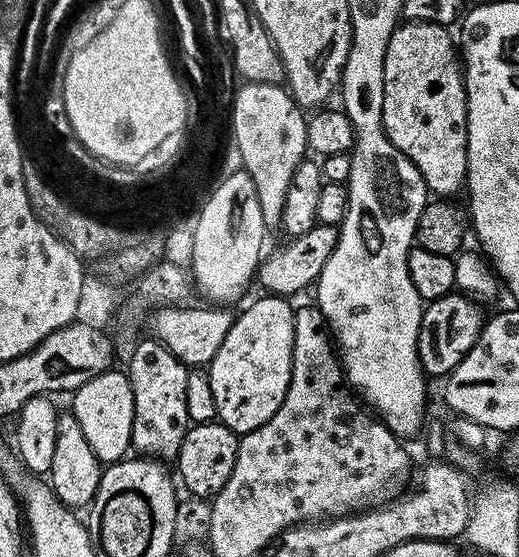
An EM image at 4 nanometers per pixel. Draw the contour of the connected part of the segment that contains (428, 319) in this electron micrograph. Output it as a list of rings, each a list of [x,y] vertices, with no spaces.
[[[451,292],[427,303],[418,333],[418,361],[424,374],[445,377],[471,351],[484,325],[484,313],[479,306],[475,299],[462,292]]]

